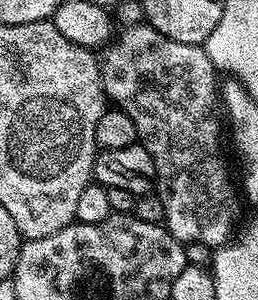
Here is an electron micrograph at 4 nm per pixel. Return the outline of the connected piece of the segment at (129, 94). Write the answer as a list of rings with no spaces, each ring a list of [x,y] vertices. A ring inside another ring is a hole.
[[[140,23],[140,25],[133,26],[132,29],[125,30],[119,39],[117,37],[102,50],[99,70],[101,71],[101,79],[103,80],[104,94],[110,100],[112,97],[115,100],[112,102],[118,108],[122,109],[125,115],[131,117],[136,127],[138,144],[143,145],[145,151],[149,151],[149,155],[153,159],[153,167],[155,168],[154,192],[158,194],[161,204],[164,207],[162,224],[176,239],[184,243],[205,243],[212,247],[222,247],[228,244],[232,240],[231,232],[235,229],[235,220],[239,217],[239,201],[241,202],[241,197],[237,192],[236,182],[235,185],[231,182],[231,173],[227,170],[226,163],[223,162],[222,151],[219,150],[219,121],[215,118],[215,105],[217,109],[217,81],[215,85],[215,76],[217,76],[217,70],[209,59],[206,48],[203,45],[177,43],[177,39],[169,39],[165,35],[161,35],[161,31],[157,31],[153,26]]]

